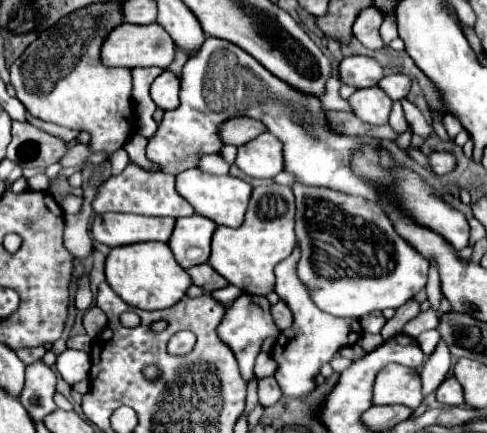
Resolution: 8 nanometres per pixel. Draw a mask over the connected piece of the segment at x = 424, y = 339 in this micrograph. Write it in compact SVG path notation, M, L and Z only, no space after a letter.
M427 330L417 336L417 342L419 342L419 348L423 350L423 354L431 356L439 344L439 334L437 334L437 330Z

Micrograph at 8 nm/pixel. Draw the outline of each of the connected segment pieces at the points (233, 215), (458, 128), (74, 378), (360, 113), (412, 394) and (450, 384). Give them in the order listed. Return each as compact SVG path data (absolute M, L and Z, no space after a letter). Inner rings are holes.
M191 168L191 170L185 170L177 176L177 192L183 194L183 198L191 206L195 206L195 214L209 218L215 224L223 224L223 226L231 226L231 228L241 226L251 190L253 190L251 184L243 182L241 178L229 176L229 174L227 176L211 176L211 174L197 170L197 168Z
M447 113L443 117L443 125L447 131L449 137L454 140L455 137L463 130L463 127L459 120L455 118L451 113Z
M67 348L67 350L63 350L57 356L55 366L57 366L59 374L63 376L63 380L67 384L73 384L73 382L79 382L79 380L87 380L89 378L91 360L89 360L89 354L87 352Z
M375 86L375 88L357 90L349 98L349 104L353 108L353 114L357 118L361 118L363 122L385 124L389 120L389 112L391 112L393 102L383 94L383 90L379 90L379 86Z
M389 364L385 366L375 380L373 404L393 406L401 404L415 410L423 400L419 374L407 366Z
M453 376L443 380L443 384L437 388L435 396L437 396L437 402L447 404L447 406L461 406L465 402L463 400L463 388Z

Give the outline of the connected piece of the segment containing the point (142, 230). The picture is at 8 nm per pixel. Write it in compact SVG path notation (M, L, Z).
M97 214L93 218L93 238L107 246L125 246L135 242L167 242L175 226L175 218L135 216L135 214Z

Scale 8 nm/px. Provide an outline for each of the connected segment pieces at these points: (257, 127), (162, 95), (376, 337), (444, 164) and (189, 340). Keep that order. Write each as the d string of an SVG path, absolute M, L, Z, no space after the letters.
M247 116L225 120L217 128L217 134L223 140L223 144L233 144L233 146L241 146L243 142L249 142L251 138L257 138L261 132L263 132L263 124Z
M165 70L151 84L151 100L161 110L175 110L179 106L179 80L173 72Z
M363 334L361 338L359 338L359 344L367 350L367 352L371 352L371 350L375 350L379 344L383 342L383 338L381 338L381 334Z
M431 152L427 156L427 160L429 160L431 170L435 174L439 174L439 176L443 176L443 174L447 174L447 172L451 172L455 168L455 158L451 154L447 154L447 152Z
M189 331L174 334L168 342L167 351L173 355L188 354L195 345L196 336Z

